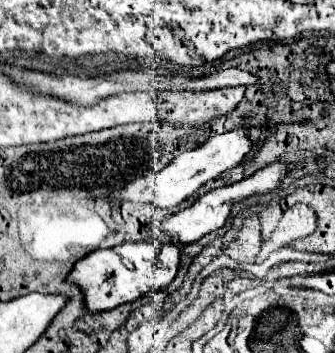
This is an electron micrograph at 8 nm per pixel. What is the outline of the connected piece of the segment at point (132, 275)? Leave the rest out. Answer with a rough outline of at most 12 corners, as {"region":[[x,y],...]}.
{"region":[[123,243],[83,257],[67,283],[87,311],[167,287],[179,245]]}

